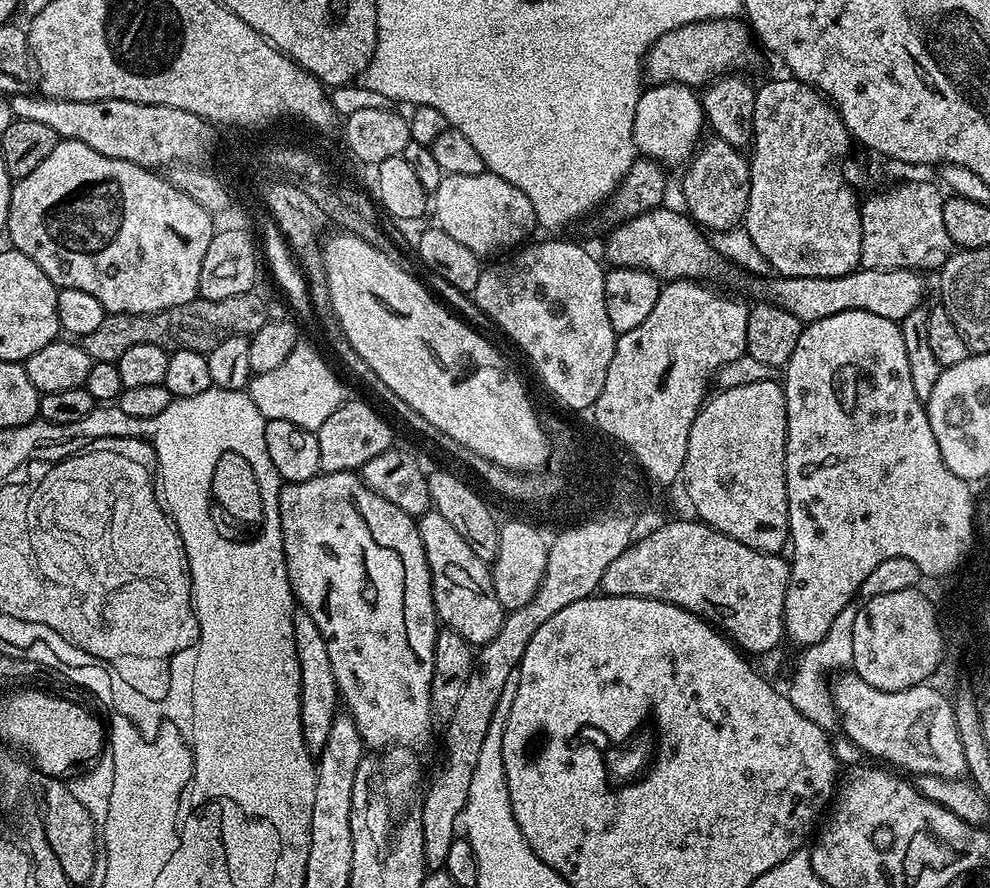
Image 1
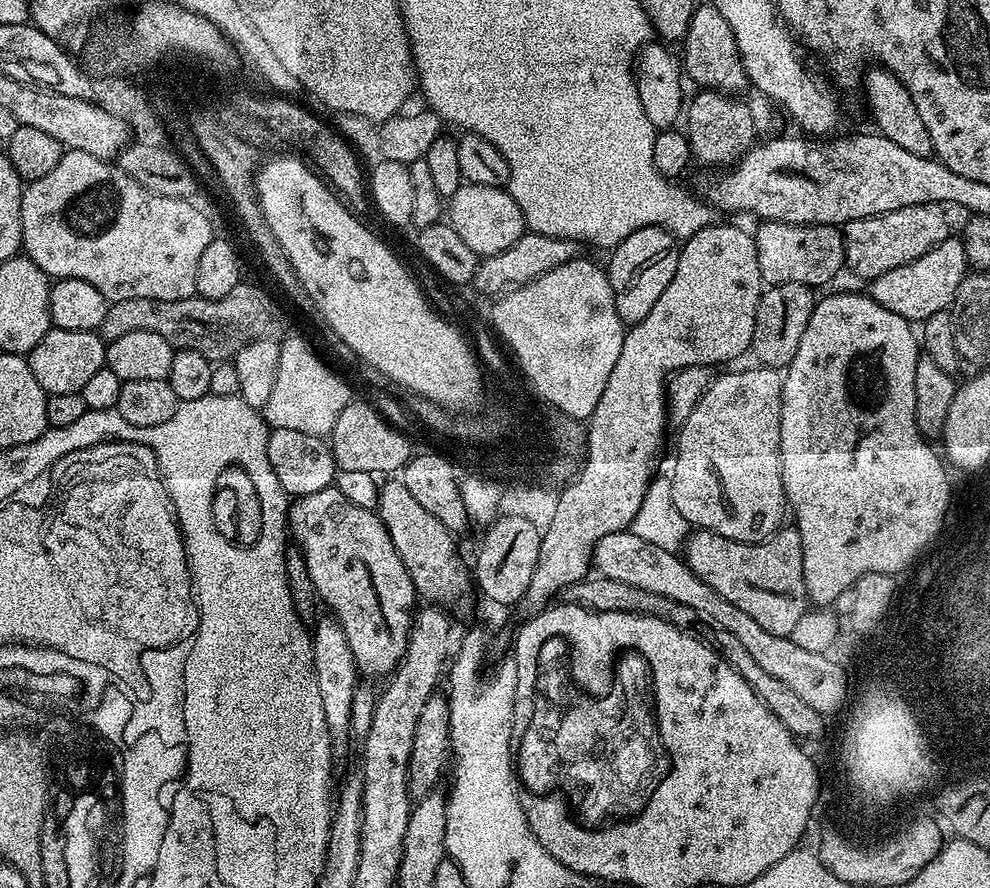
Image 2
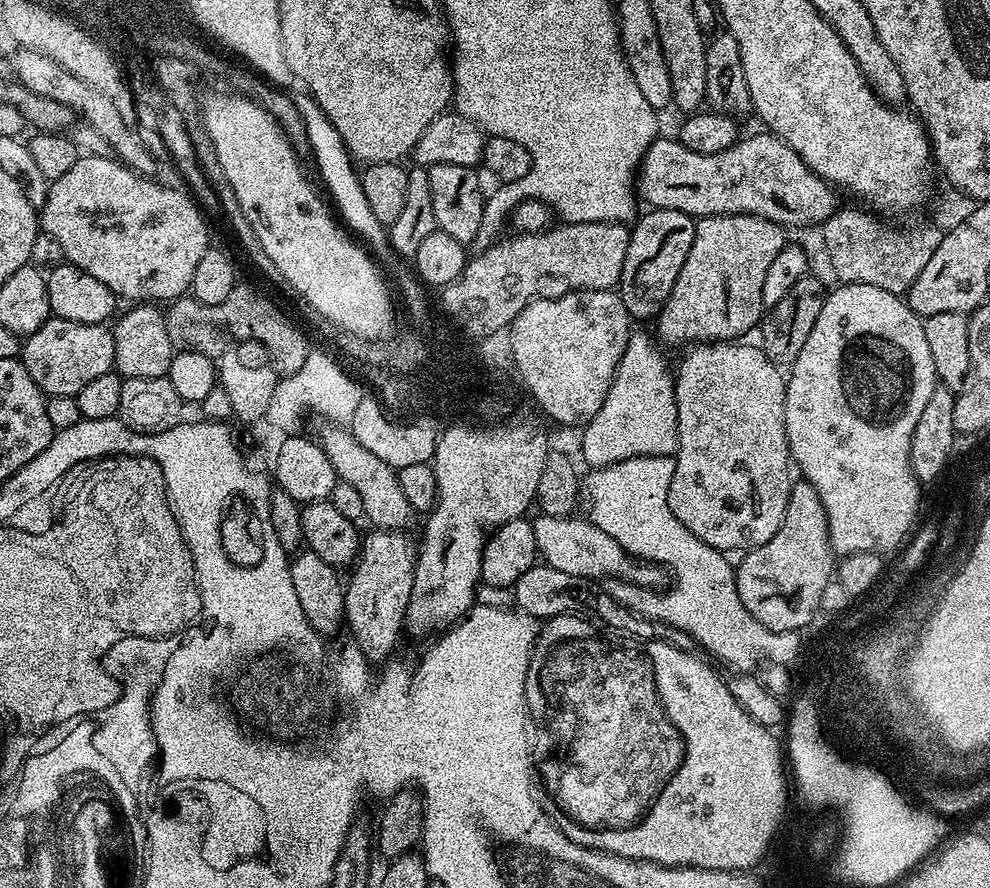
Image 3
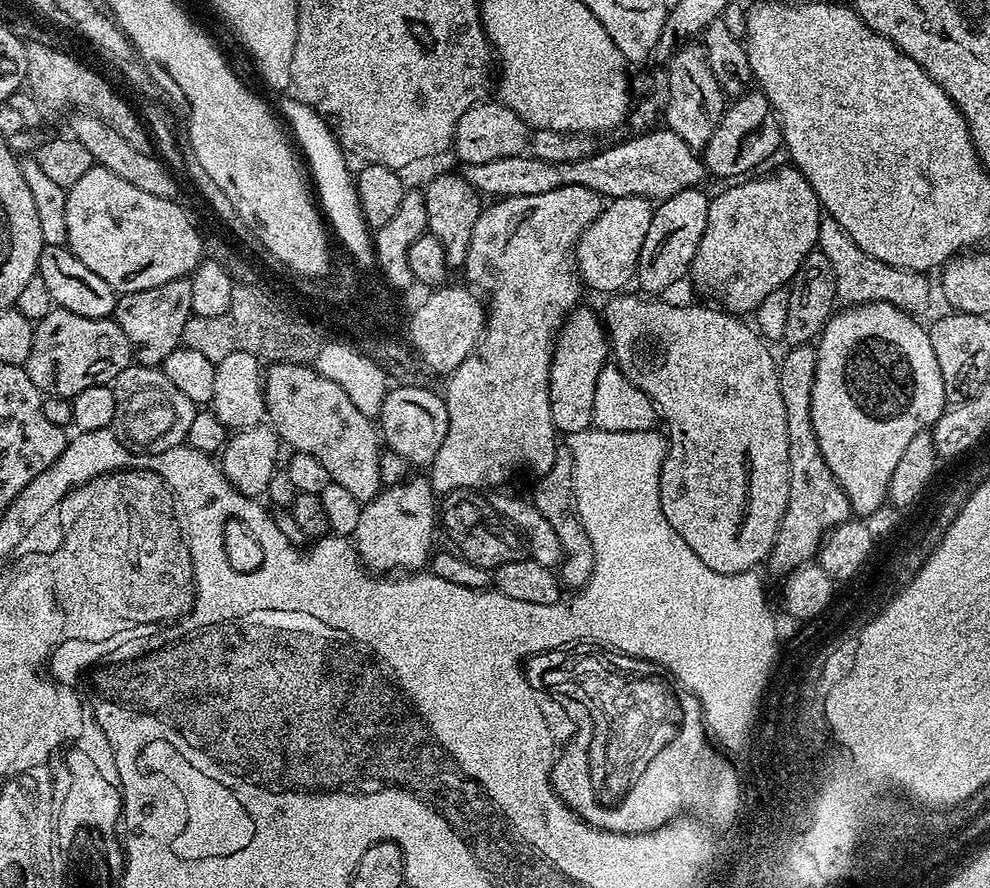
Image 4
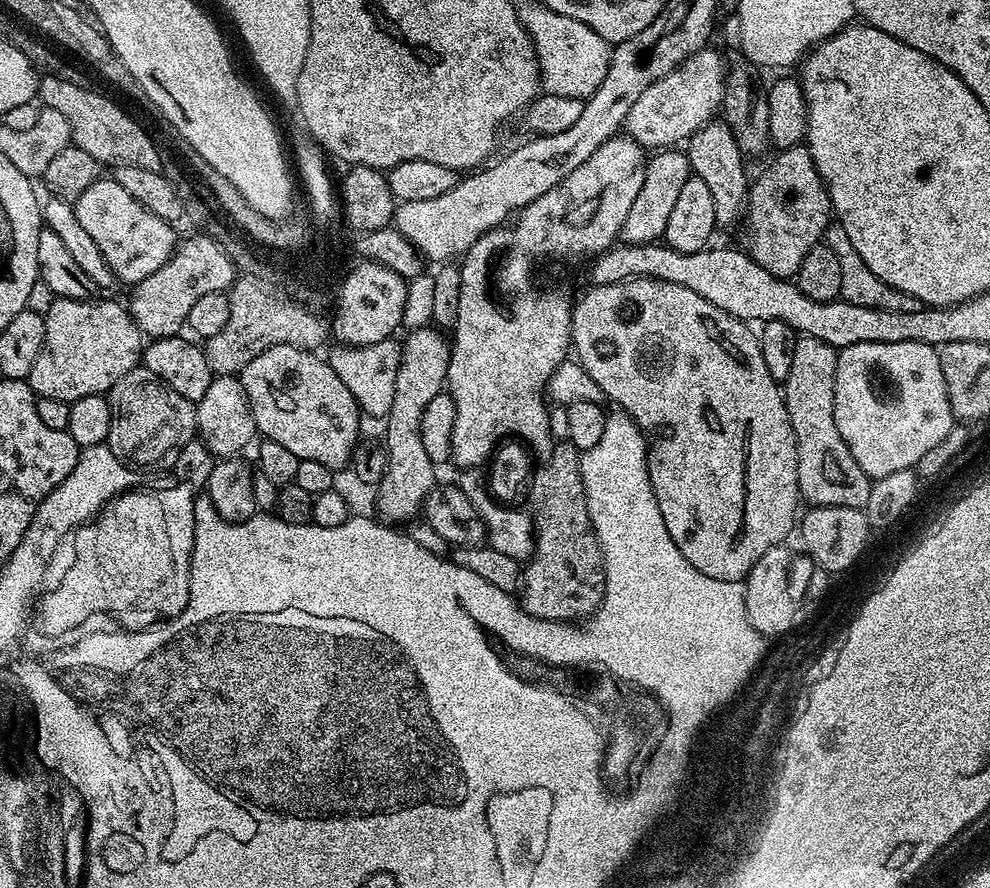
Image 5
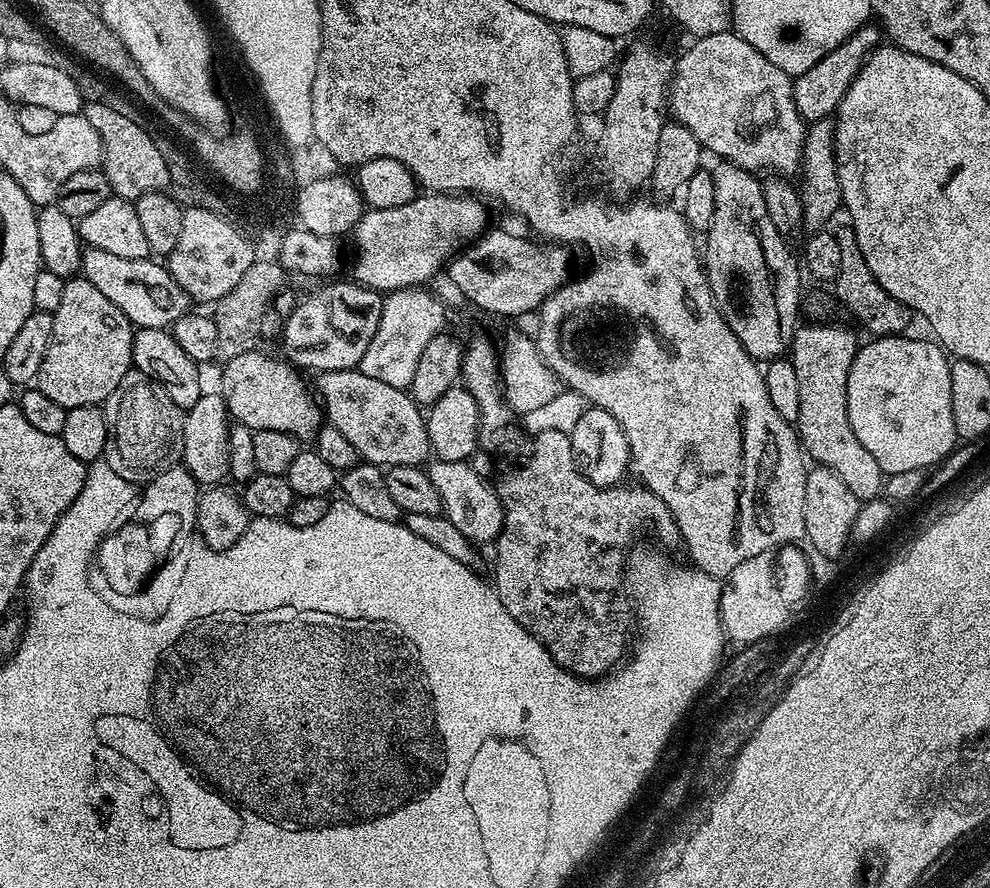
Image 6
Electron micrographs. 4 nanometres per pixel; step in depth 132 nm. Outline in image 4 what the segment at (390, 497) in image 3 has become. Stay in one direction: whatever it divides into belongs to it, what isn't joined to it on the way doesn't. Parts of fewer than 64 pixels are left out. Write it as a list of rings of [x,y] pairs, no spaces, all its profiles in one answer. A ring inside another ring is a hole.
[[[276,362],[267,369],[264,378],[264,410],[266,413],[267,423],[277,434],[280,435],[281,441],[285,445],[289,444],[292,452],[305,452],[314,458],[318,458],[318,462],[322,462],[322,466],[326,466],[326,474],[329,481],[338,486],[346,486],[346,490],[350,490],[350,494],[354,494],[354,498],[358,498],[362,502],[367,502],[376,497],[382,491],[380,482],[380,454],[382,451],[382,440],[378,435],[378,428],[369,417],[362,414],[362,410],[358,410],[358,406],[354,406],[354,402],[350,402],[350,398],[346,394],[346,390],[342,390],[342,386],[338,386],[338,382],[330,382],[330,378],[326,378],[322,373],[317,372],[315,367],[307,364],[285,364]]]

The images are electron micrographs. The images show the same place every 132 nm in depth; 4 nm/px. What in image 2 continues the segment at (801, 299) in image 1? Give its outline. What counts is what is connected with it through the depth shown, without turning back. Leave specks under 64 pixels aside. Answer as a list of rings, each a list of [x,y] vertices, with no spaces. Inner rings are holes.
[[[949,238],[934,246],[934,250],[922,254],[922,258],[906,262],[906,266],[898,266],[881,276],[875,276],[867,285],[866,292],[874,302],[878,302],[878,306],[894,310],[894,314],[910,322],[923,322],[930,318],[930,314],[938,314],[953,307],[958,286],[962,286],[969,271],[963,239]]]

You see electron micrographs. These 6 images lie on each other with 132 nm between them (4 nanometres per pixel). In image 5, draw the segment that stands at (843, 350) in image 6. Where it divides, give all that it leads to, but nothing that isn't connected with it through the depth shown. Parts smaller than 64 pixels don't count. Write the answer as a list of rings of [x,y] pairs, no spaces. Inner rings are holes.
[[[801,335],[794,346],[790,374],[782,381],[784,405],[794,430],[798,450],[798,486],[805,505],[850,506],[867,509],[874,499],[873,477],[867,476],[854,462],[854,454],[842,442],[834,422],[834,378],[836,377],[837,349],[831,348],[822,338]]]

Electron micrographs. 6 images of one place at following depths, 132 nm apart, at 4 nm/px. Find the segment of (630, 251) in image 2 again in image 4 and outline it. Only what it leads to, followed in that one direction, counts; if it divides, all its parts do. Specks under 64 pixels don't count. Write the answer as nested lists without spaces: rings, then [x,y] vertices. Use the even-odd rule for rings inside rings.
[[[699,187],[687,188],[670,198],[659,201],[652,209],[650,231],[646,234],[646,242],[642,242],[640,267],[638,269],[638,284],[645,288],[648,294],[660,294],[671,284],[689,275],[694,254],[698,250],[698,242],[702,242],[702,234],[706,230],[708,217],[707,195],[700,193]]]

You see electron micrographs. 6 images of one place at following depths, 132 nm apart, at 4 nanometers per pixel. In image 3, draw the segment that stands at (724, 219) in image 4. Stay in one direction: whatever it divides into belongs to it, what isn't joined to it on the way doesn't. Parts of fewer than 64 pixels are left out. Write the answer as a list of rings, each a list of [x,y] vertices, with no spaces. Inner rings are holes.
[[[750,214],[699,217],[696,220],[694,242],[690,246],[690,254],[686,254],[686,262],[682,262],[678,282],[674,282],[674,290],[670,290],[663,308],[660,309],[660,315],[655,317],[657,334],[668,344],[684,344],[683,346],[705,342],[732,342],[737,338],[747,337],[744,335],[755,324],[757,327],[765,315],[762,282],[766,282],[766,270],[770,270],[770,262],[774,262],[774,258],[778,258],[778,254],[786,246],[784,235],[786,232],[781,225]]]

